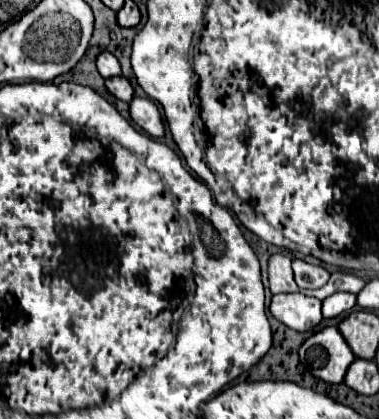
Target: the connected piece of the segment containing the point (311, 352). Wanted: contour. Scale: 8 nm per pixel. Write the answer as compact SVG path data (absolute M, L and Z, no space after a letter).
M335 326L321 328L299 346L301 364L315 376L331 384L343 382L343 376L355 354Z

